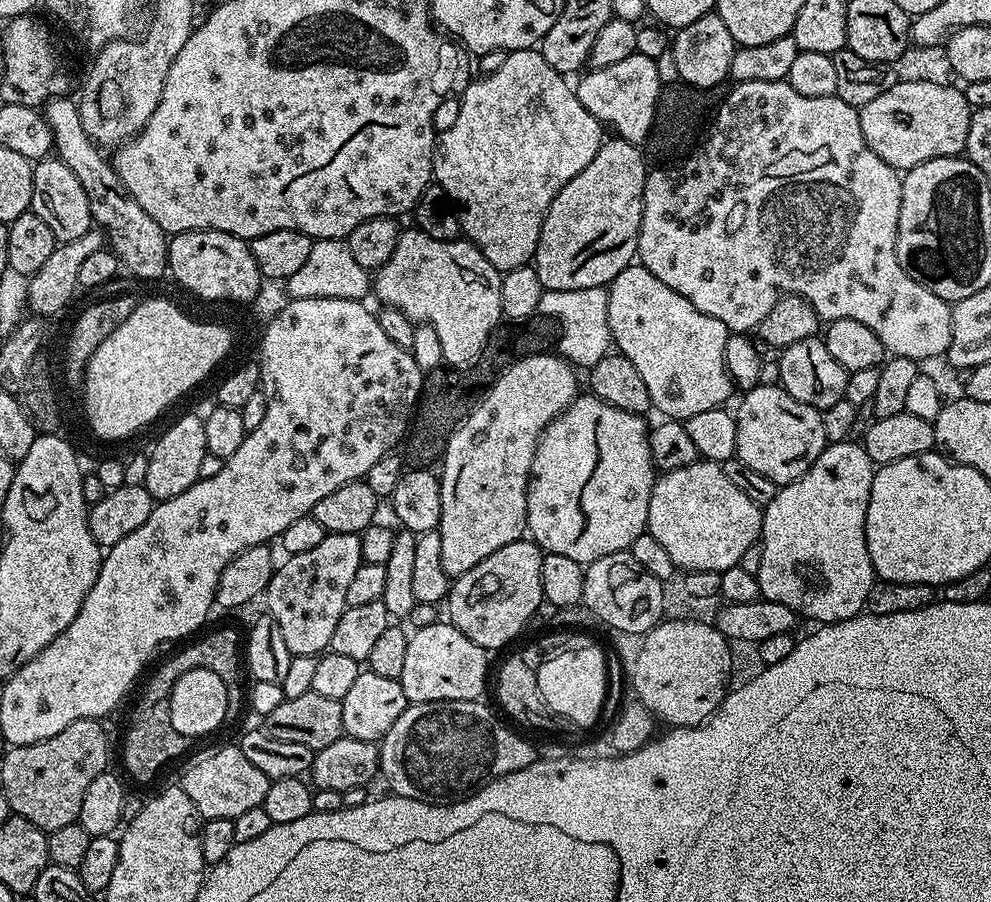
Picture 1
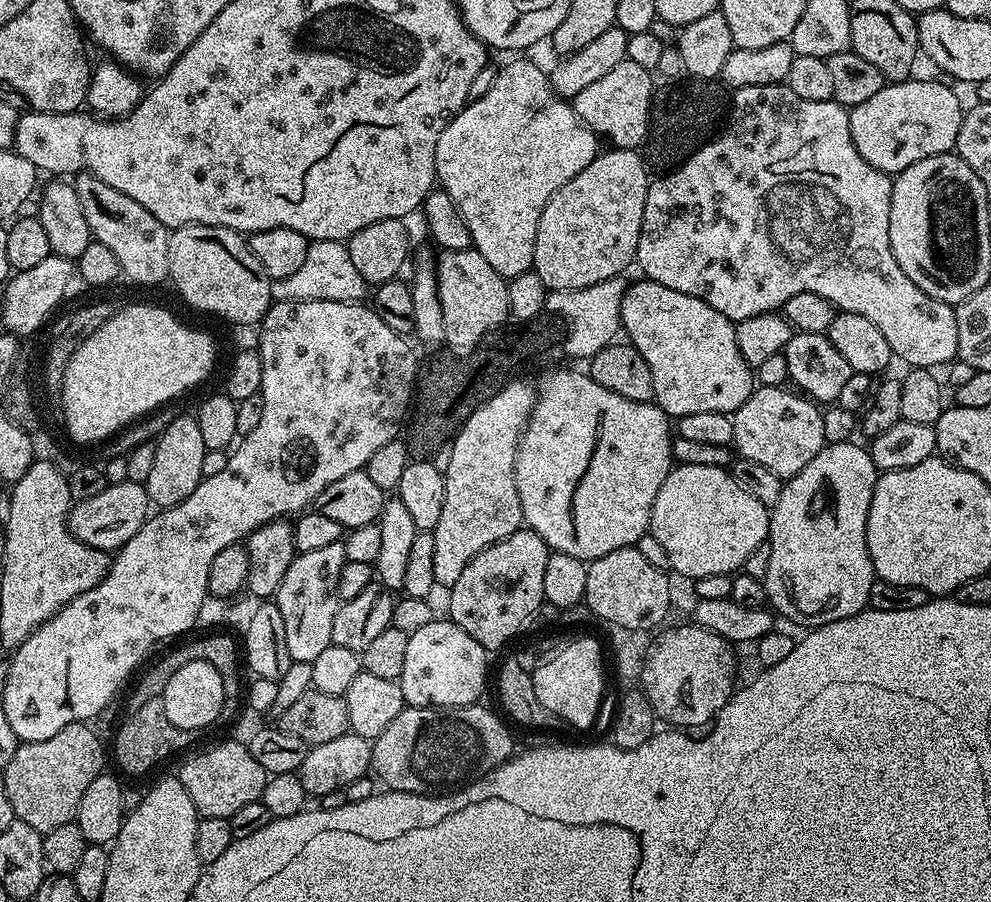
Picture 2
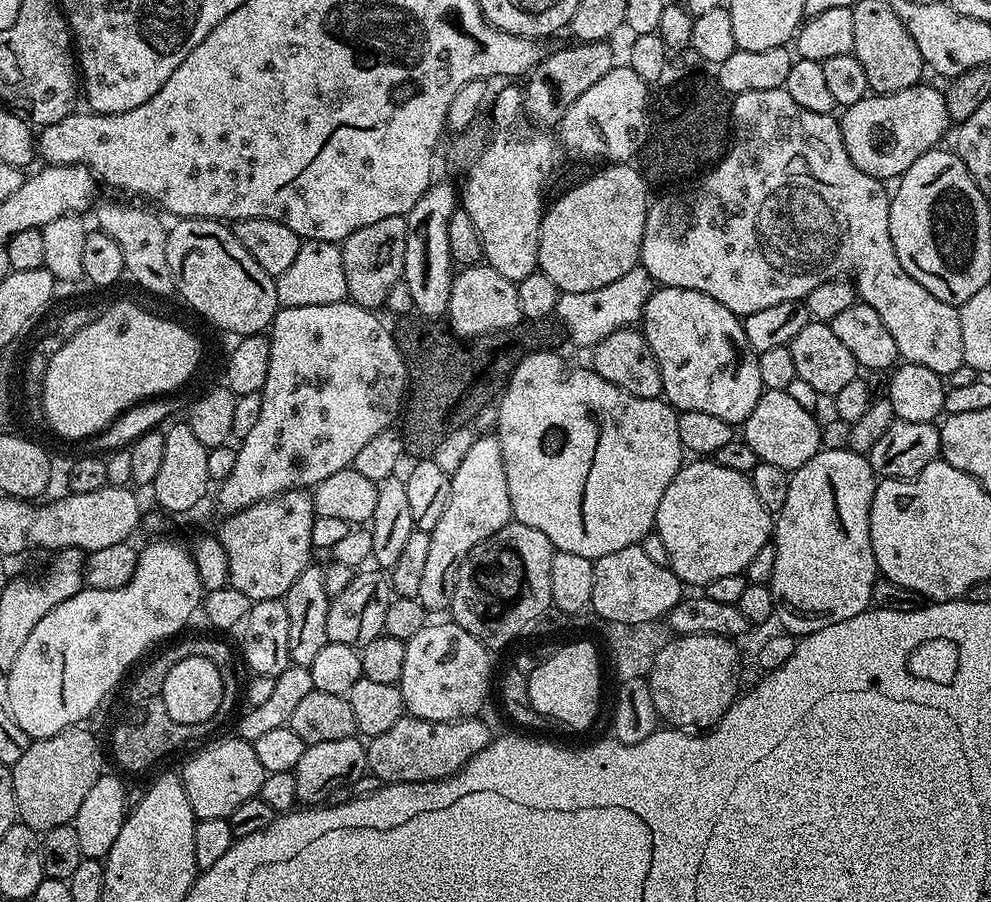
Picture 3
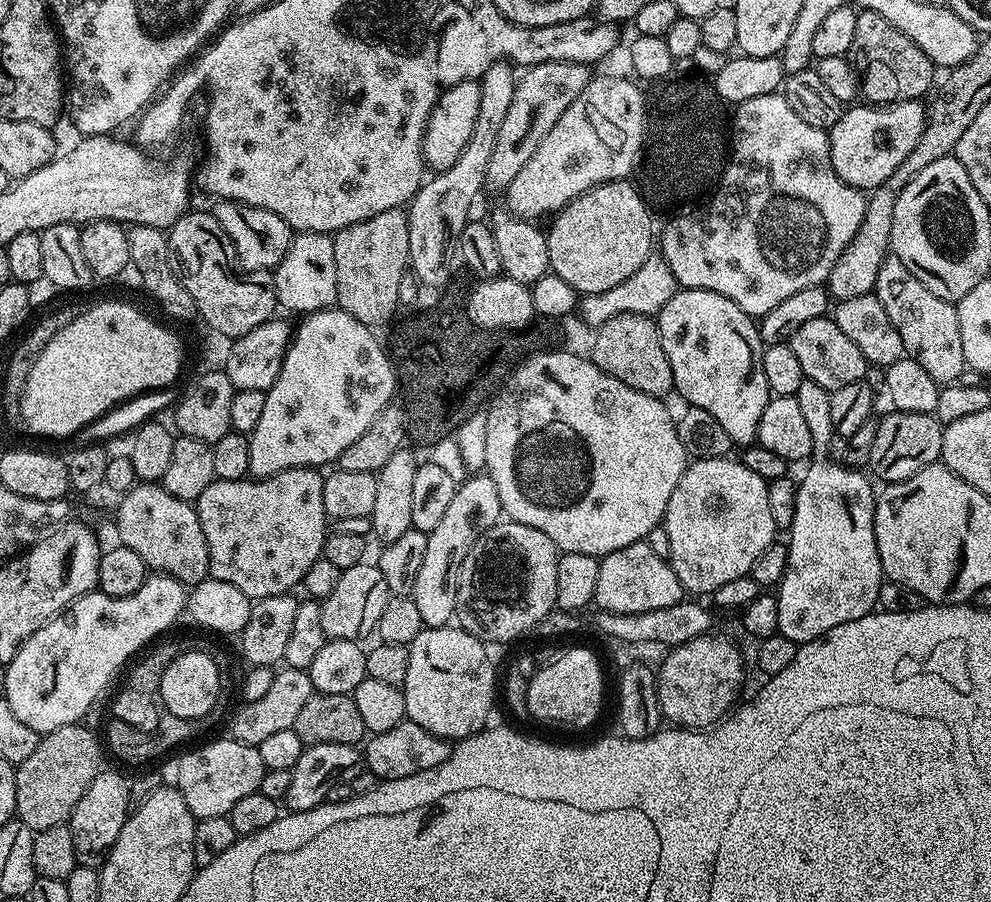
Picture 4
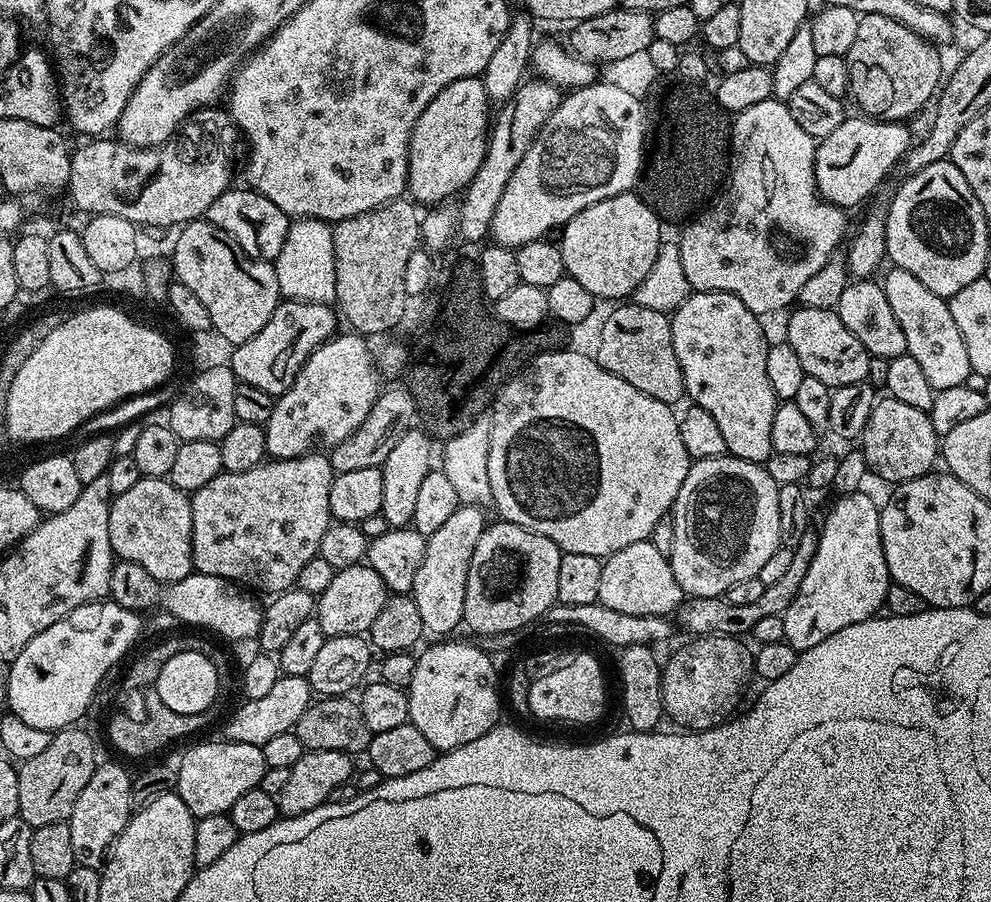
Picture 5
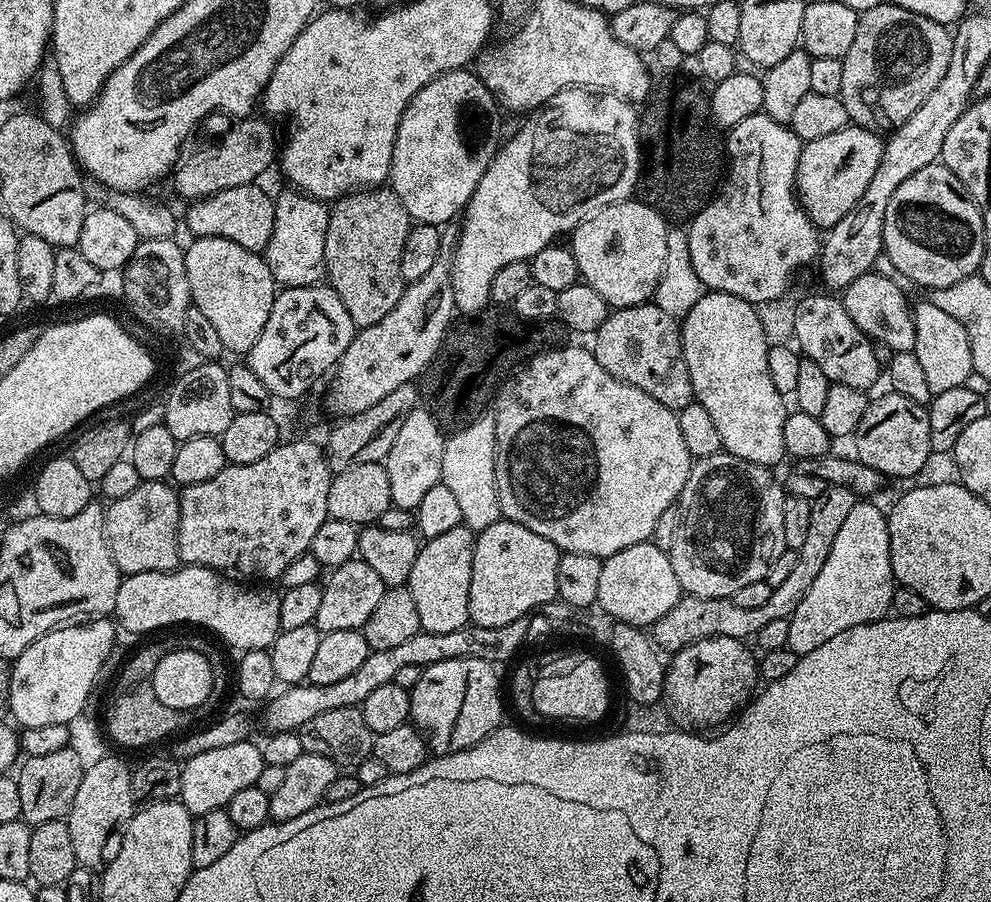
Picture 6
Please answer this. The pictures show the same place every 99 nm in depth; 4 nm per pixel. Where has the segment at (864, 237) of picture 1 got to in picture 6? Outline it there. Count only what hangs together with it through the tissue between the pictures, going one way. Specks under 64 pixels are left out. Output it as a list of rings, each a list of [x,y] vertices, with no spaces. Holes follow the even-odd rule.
[[[763,110],[750,114],[750,118],[742,118],[742,122],[738,122],[738,126],[734,126],[727,133],[726,179],[723,181],[722,187],[719,189],[715,199],[707,206],[701,208],[695,216],[691,217],[690,223],[686,228],[688,233],[688,249],[690,250],[690,263],[692,263],[694,274],[698,274],[698,278],[705,289],[713,292],[734,294],[738,298],[742,298],[746,301],[747,304],[761,306],[760,304],[768,304],[771,300],[778,299],[779,296],[791,286],[792,275],[794,275],[799,268],[806,267],[811,260],[813,263],[813,261],[817,259],[821,245],[818,236],[816,240],[818,229],[810,217],[804,213],[804,209],[800,207],[799,200],[796,199],[796,171],[798,170],[798,158],[800,157],[801,147],[802,141],[792,133],[791,127],[789,127],[788,124],[778,123],[774,118],[767,116]],[[924,298],[911,305],[914,318],[914,346],[911,352],[916,356],[923,369],[923,377],[933,397],[944,390],[962,387],[973,379],[972,351],[970,338],[966,334],[966,326],[958,318],[950,318],[946,310],[938,310],[931,298]]]

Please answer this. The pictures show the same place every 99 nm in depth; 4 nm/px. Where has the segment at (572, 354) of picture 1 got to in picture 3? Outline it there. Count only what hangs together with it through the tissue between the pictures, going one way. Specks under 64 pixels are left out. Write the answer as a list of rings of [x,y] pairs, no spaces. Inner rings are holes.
[[[637,266],[626,270],[626,274],[622,274],[622,278],[616,279],[615,282],[610,282],[610,286],[598,286],[598,290],[561,292],[554,316],[570,339],[579,340],[589,348],[595,348],[598,342],[602,342],[602,338],[610,338],[614,330],[639,325],[646,302],[653,291],[652,275]]]

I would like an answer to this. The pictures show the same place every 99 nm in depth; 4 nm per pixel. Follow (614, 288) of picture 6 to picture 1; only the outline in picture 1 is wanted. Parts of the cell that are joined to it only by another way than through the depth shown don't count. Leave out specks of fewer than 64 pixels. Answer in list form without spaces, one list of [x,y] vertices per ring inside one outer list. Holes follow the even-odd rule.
[[[611,139],[601,143],[590,166],[586,166],[582,174],[570,178],[554,202],[550,202],[534,257],[536,273],[547,291],[605,287],[637,259],[636,247],[644,209],[644,179],[648,177],[649,169],[644,168],[644,156],[637,145],[631,144],[629,140]]]

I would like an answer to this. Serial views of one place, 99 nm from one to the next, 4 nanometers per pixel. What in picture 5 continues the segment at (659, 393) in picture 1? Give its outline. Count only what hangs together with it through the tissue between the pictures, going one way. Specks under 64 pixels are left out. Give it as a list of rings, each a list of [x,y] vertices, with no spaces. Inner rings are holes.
[[[693,291],[684,299],[682,306],[671,313],[670,319],[674,354],[678,354],[678,366],[682,366],[687,399],[714,417],[728,447],[727,455],[764,464],[773,453],[770,429],[774,426],[778,401],[770,386],[770,377],[766,375],[768,343],[764,340],[765,329],[760,328],[761,317],[750,311],[734,294]]]

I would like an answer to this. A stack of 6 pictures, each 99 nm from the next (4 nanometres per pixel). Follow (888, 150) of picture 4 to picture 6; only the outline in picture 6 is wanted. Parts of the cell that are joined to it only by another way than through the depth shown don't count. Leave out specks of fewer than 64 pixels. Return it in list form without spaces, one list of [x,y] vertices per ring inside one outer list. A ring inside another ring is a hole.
[[[855,126],[834,130],[834,134],[814,138],[801,147],[796,171],[796,199],[817,229],[834,227],[838,218],[854,210],[858,198],[862,198],[866,186],[870,186],[870,178],[874,178],[874,170],[878,170],[883,153],[884,140],[877,133]]]

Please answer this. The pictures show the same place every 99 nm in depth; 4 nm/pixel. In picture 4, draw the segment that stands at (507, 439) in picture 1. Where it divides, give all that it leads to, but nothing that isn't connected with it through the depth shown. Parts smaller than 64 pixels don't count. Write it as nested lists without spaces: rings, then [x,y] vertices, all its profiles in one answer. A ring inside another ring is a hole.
[[[472,474],[457,487],[454,499],[438,526],[428,533],[426,554],[422,557],[422,567],[418,569],[418,582],[414,582],[412,601],[422,613],[422,622],[426,628],[443,628],[456,615],[456,599],[460,585],[460,567],[470,554],[474,542],[486,530],[498,523],[502,516],[498,486],[494,486],[491,476],[487,474]]]

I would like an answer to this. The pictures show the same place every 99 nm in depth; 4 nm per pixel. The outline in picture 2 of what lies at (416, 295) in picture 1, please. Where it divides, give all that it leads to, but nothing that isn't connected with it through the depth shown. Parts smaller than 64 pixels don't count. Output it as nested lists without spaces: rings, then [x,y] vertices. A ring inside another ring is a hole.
[[[475,248],[441,251],[436,262],[436,277],[442,318],[446,322],[444,342],[456,356],[466,355],[463,348],[471,352],[481,340],[495,333],[509,319],[508,280],[500,276],[498,270],[494,270],[494,266],[490,266],[490,262],[486,262]]]

